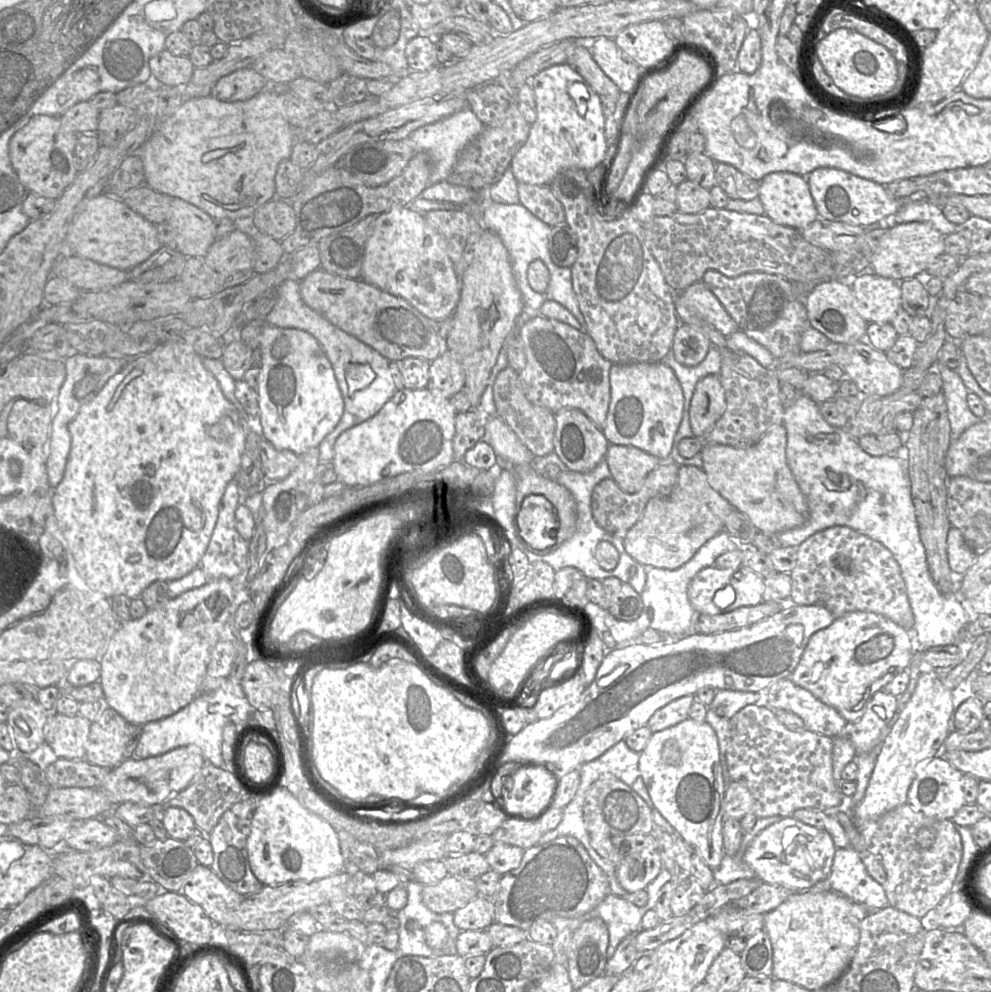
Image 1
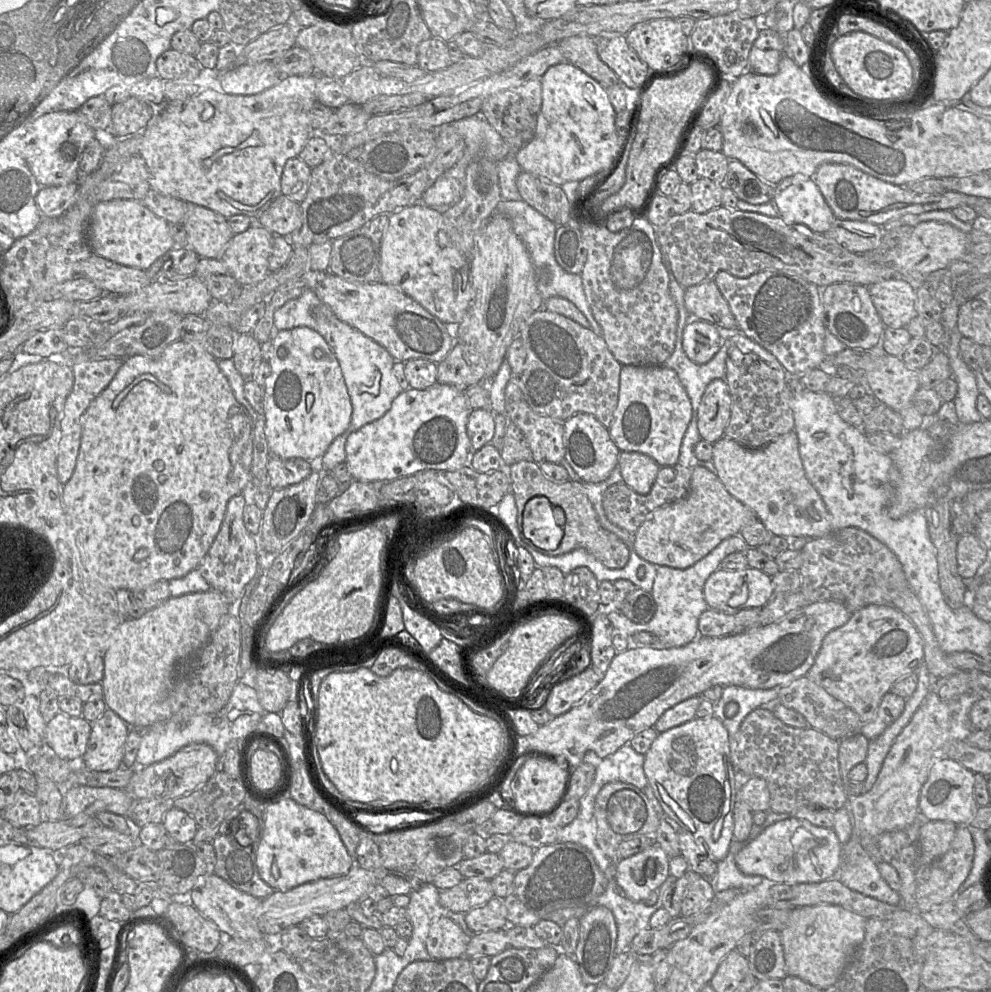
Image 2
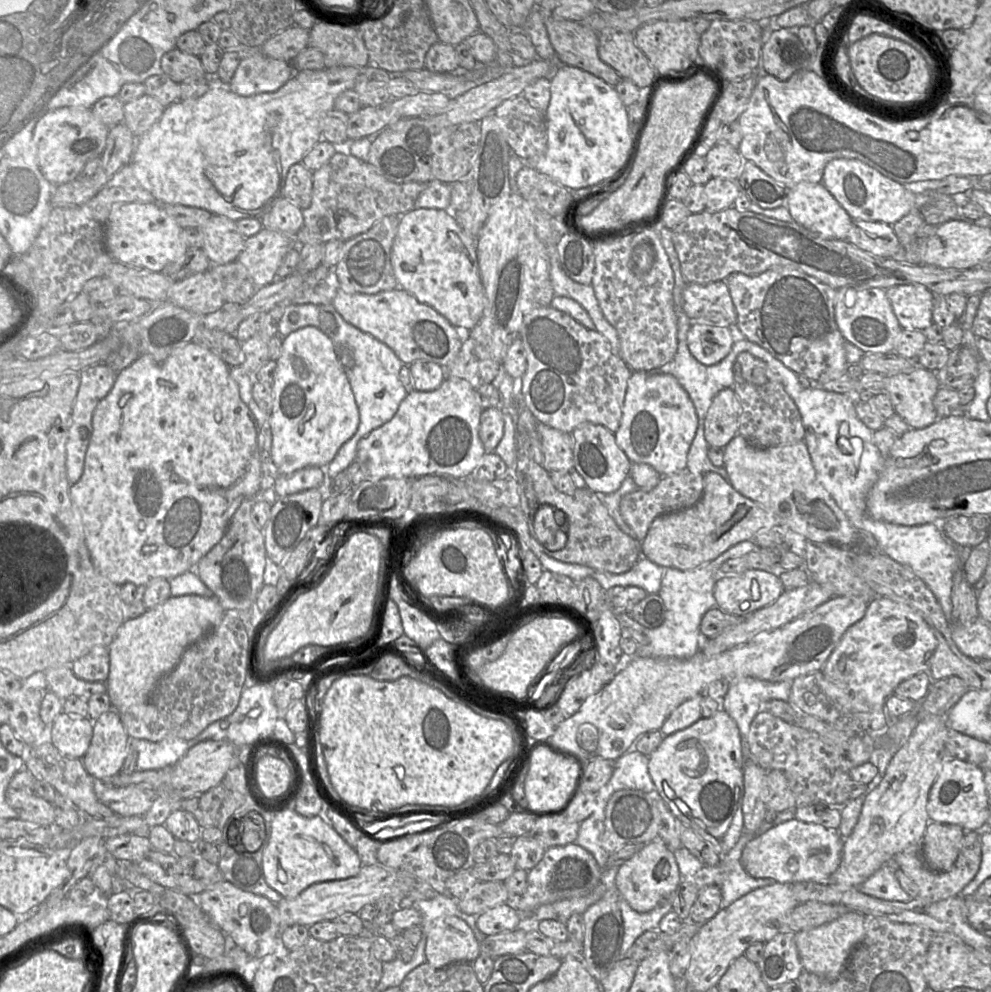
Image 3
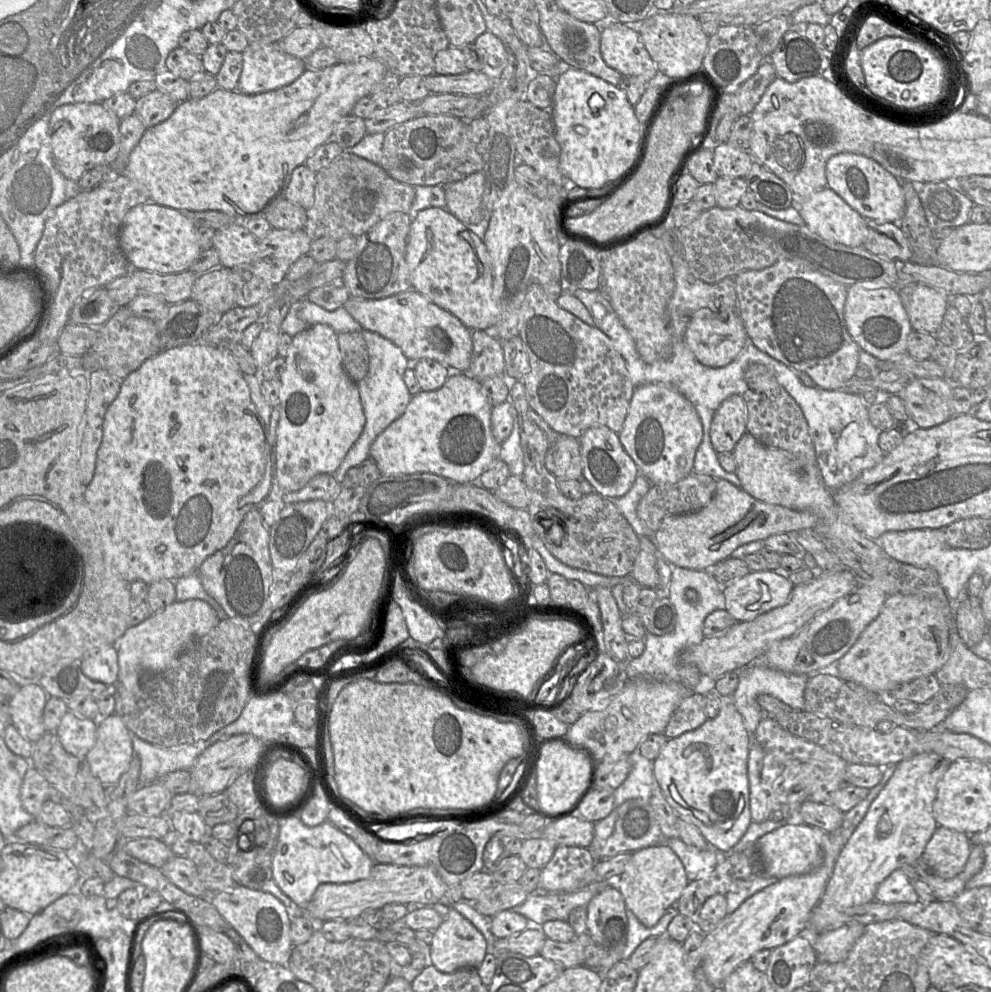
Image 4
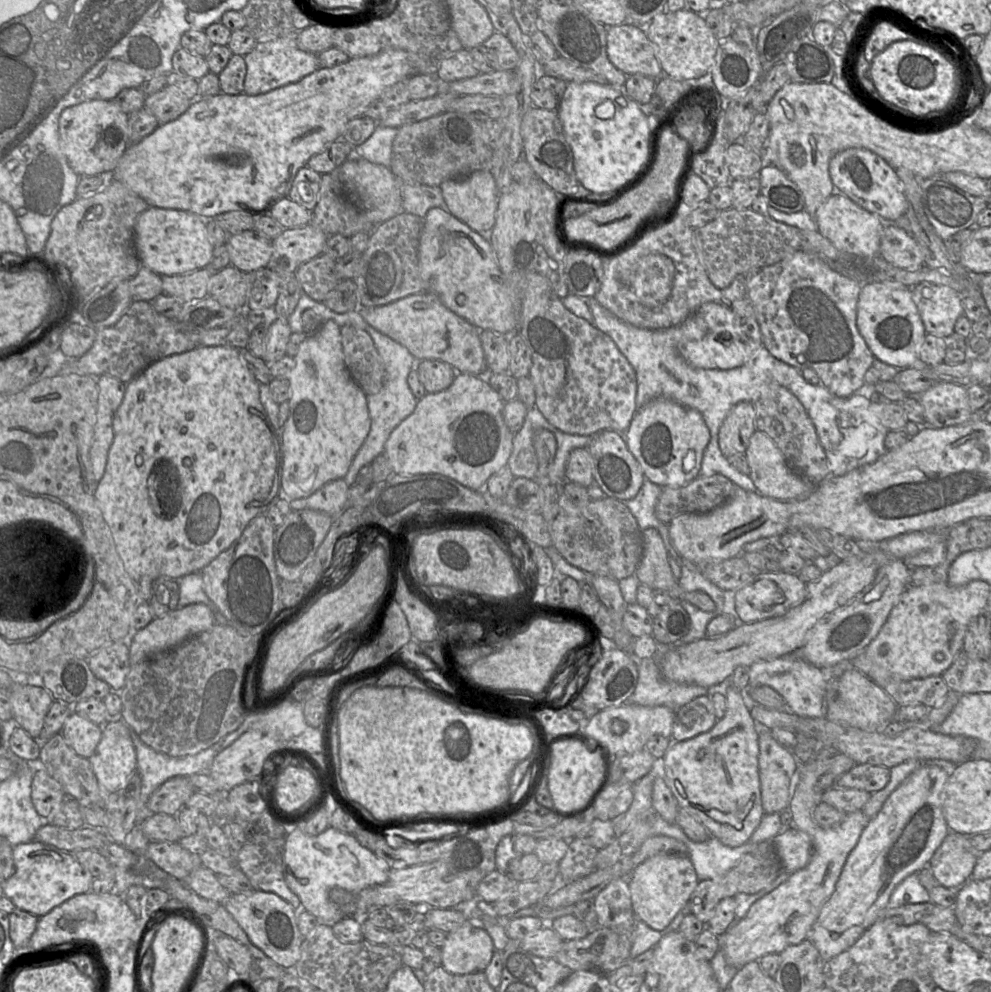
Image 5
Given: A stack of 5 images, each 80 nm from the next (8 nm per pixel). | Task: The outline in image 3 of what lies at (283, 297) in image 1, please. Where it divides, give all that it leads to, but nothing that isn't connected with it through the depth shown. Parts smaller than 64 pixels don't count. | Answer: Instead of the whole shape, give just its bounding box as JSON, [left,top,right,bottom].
[278,304,408,477]

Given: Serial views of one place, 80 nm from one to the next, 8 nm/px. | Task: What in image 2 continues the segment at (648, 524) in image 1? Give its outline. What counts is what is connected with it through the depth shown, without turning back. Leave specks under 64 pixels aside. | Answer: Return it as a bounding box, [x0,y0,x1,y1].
[632,469,759,569]

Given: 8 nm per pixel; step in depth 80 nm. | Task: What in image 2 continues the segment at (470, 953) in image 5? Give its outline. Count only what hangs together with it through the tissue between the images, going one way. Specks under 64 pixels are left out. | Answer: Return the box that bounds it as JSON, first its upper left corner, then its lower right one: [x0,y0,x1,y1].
[426,917,470,960]

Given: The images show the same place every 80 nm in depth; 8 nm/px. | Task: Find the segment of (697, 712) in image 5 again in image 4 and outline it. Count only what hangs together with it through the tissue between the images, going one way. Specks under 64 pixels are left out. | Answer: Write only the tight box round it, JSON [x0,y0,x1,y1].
[664,692,708,739]

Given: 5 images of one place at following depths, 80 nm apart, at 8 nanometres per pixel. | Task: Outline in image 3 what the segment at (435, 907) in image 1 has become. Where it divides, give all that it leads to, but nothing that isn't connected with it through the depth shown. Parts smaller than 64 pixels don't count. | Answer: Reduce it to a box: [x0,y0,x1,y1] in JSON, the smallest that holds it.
[456,881,510,916]

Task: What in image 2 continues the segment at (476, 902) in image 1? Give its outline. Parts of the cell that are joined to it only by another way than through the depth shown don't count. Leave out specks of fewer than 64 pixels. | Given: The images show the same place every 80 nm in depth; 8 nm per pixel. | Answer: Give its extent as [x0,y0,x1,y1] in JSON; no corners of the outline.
[464,897,509,933]

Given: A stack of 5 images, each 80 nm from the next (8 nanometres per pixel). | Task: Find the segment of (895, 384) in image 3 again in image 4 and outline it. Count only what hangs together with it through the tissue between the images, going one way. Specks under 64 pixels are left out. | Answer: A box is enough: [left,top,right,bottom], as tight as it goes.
[898,378,953,428]

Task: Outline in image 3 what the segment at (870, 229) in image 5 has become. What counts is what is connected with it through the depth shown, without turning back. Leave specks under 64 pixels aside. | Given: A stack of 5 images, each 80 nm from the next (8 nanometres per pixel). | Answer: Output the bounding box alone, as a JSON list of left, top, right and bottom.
[786,182,854,240]

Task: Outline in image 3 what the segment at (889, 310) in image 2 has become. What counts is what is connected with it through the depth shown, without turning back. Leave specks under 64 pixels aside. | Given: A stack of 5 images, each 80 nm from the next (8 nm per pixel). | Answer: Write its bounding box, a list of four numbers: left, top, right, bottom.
[886,285,934,331]

